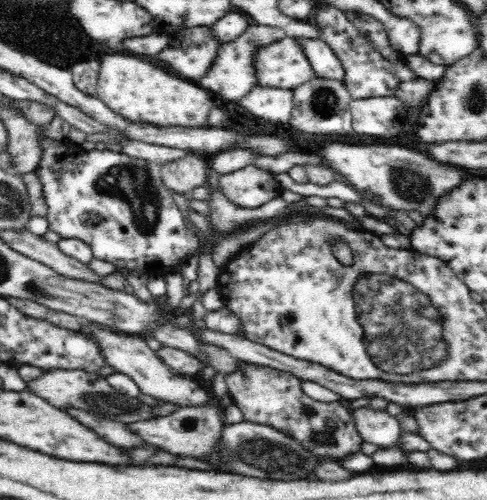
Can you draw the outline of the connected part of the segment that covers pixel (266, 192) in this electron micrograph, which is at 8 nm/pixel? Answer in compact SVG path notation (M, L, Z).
M254 165L221 174L218 188L236 207L260 208L263 204L281 196L283 187L268 173Z

